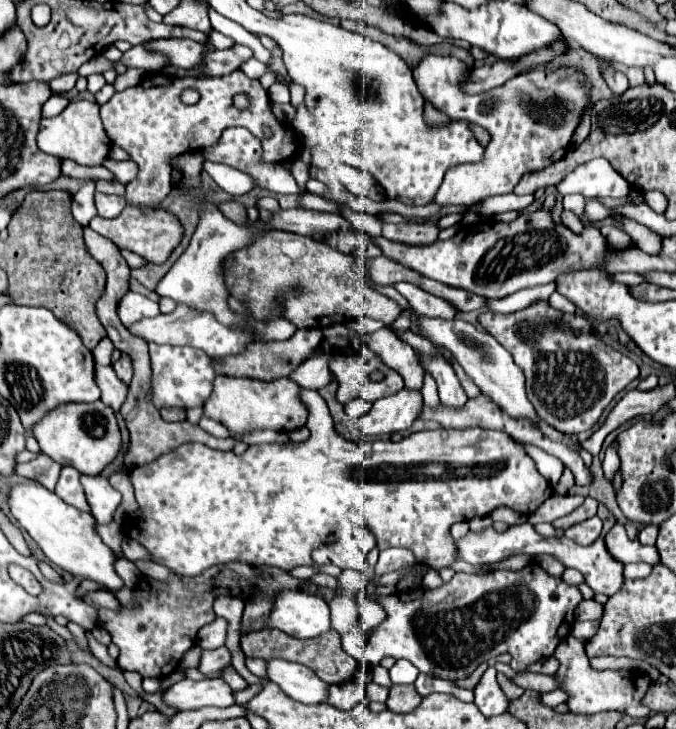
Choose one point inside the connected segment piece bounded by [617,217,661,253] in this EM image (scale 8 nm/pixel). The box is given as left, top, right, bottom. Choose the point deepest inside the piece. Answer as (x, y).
(645, 239)

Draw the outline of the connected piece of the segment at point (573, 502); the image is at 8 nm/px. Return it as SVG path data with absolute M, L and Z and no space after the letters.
M551 495L551 499L547 499L543 503L543 507L539 507L539 511L529 515L529 523L533 523L533 525L551 523L551 521L575 511L581 503L583 503L583 497L579 497L579 495Z

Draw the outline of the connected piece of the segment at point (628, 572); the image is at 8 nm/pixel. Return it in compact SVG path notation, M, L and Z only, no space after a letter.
M647 563L625 565L625 577L627 579L645 579L649 573L651 573L651 565L647 565Z

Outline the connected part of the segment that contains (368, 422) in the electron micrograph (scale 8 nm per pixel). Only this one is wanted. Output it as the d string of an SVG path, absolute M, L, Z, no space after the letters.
M401 389L395 395L375 401L371 411L358 420L358 426L363 436L405 431L419 417L421 405L423 397L419 391Z

